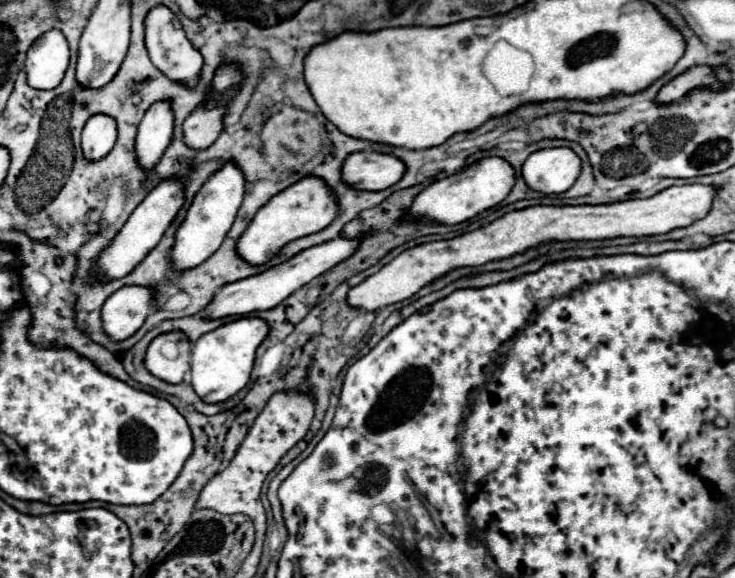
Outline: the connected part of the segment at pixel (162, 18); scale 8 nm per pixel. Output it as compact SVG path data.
M158 4L154 8L150 8L150 12L144 18L144 42L148 48L148 56L152 60L152 64L162 70L168 78L178 80L186 86L194 86L198 82L198 74L202 68L202 56L200 52L192 46L192 42L188 40L182 22L178 20L178 16L164 4Z

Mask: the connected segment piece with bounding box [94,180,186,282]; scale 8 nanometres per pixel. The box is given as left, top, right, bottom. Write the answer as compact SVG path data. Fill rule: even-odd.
M164 180L164 184L158 184L142 200L142 204L132 212L132 216L128 218L124 228L118 232L114 242L98 256L98 262L94 266L98 276L106 282L106 280L122 278L128 272L132 272L144 260L144 256L160 242L160 238L164 236L164 232L168 230L168 226L176 218L176 212L180 212L180 208L184 206L184 202L186 202L184 188L180 188L180 184L176 184L176 180Z

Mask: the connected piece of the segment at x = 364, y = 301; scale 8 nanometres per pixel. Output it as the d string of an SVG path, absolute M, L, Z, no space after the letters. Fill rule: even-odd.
M692 184L672 186L644 200L634 198L598 206L530 206L522 210L512 210L502 218L490 222L488 226L466 232L462 236L450 240L434 240L404 250L390 264L382 266L362 284L354 286L348 292L346 300L348 304L352 304L352 308L374 312L382 306L402 302L414 296L422 286L454 268L482 266L490 260L502 260L512 254L524 252L526 248L538 246L546 240L604 240L616 236L664 234L674 228L684 228L688 224L694 224L696 220L702 220L708 214L708 208L712 208L712 196L716 196L716 188L708 188L708 184Z

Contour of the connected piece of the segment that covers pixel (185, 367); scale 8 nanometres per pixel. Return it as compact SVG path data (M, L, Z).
M172 330L156 336L146 352L146 368L160 380L178 384L190 370L192 344L180 330Z

